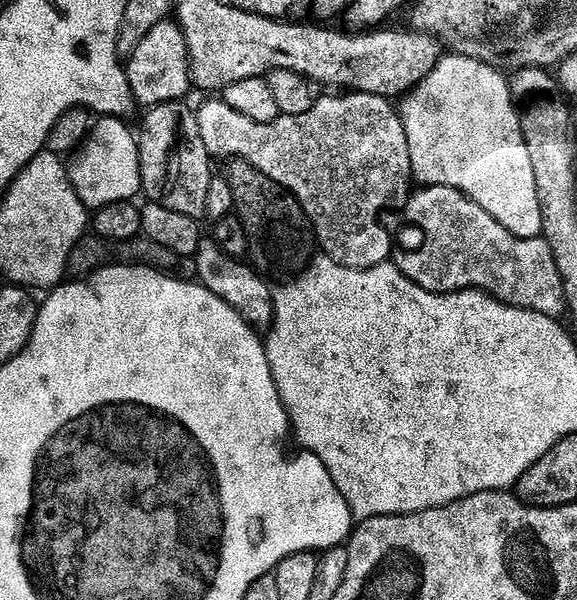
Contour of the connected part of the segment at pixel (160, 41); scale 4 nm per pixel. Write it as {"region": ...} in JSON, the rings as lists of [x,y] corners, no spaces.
{"region":[[[164,22],[153,26],[153,30],[145,34],[141,46],[137,46],[137,50],[126,61],[125,67],[136,105],[173,104],[182,101],[187,91],[192,91],[191,59],[185,34],[179,29],[178,23]]]}

